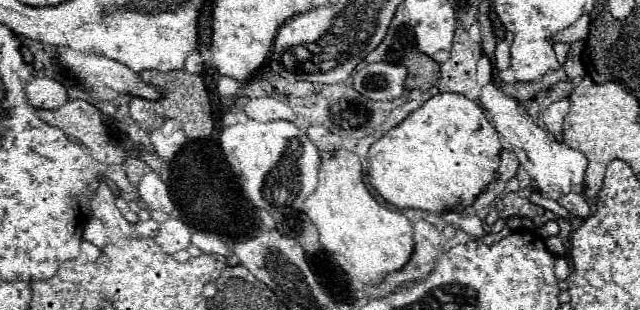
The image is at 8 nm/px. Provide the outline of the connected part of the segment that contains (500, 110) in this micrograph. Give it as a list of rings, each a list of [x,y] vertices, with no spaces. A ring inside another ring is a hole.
[[[488,83],[482,89],[478,101],[490,113],[490,123],[494,125],[498,135],[512,145],[520,165],[530,173],[530,177],[536,181],[536,185],[544,197],[558,201],[566,193],[584,189],[582,183],[584,183],[584,173],[586,173],[586,165],[588,165],[588,159],[584,153],[568,147],[566,143],[556,141],[548,131],[544,131],[540,125],[536,125],[532,121],[532,117],[520,109],[520,103],[516,99],[506,97],[494,83]]]

